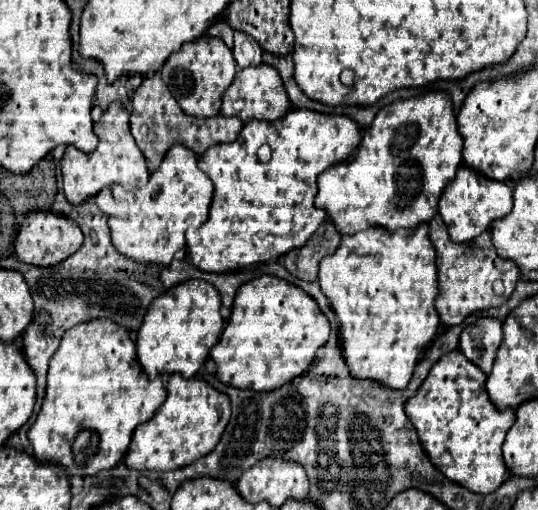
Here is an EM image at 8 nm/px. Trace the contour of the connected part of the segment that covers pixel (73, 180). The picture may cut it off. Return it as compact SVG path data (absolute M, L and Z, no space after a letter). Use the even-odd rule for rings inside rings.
M112 102L110 108L102 114L100 122L94 124L94 134L98 136L98 146L94 152L84 154L76 150L74 146L66 148L66 154L60 162L62 168L62 178L64 178L64 192L70 204L82 204L90 196L96 196L102 188L110 188L114 184L120 184L128 190L132 188L142 188L148 182L148 168L144 162L144 156L140 154L132 134L130 134L130 124L128 124L130 114L122 108L120 102Z

